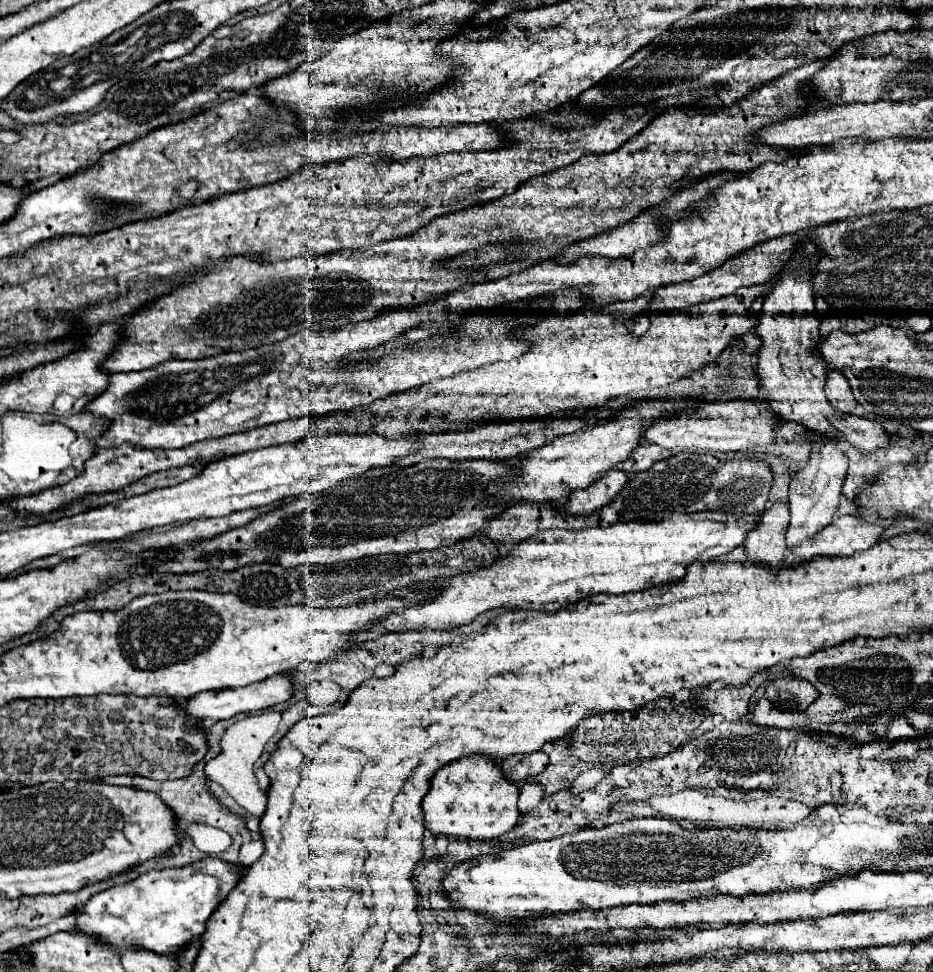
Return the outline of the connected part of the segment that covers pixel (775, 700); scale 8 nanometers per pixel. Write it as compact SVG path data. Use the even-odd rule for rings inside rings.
M782 678L766 686L766 698L778 710L804 712L818 698L818 690L802 678Z

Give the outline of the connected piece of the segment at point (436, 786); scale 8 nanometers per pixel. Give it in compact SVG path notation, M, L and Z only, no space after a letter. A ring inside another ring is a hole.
M466 756L466 760L454 760L446 768L438 770L432 778L430 790L422 800L426 828L438 836L490 840L498 838L520 824L518 810L520 790L514 782L506 780L500 764L490 764L486 756Z

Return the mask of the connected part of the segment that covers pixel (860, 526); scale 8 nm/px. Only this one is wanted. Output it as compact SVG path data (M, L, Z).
M840 516L818 536L802 542L796 548L788 548L786 564L800 564L814 556L850 556L858 550L870 548L884 534L884 520L876 518L868 522L864 516Z

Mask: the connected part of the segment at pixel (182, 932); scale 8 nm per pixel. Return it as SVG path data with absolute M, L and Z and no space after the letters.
M214 856L166 870L150 870L132 882L114 886L90 898L80 916L76 930L100 936L112 946L142 946L152 952L174 952L186 948L190 940L200 938L212 912L236 888L244 868Z

